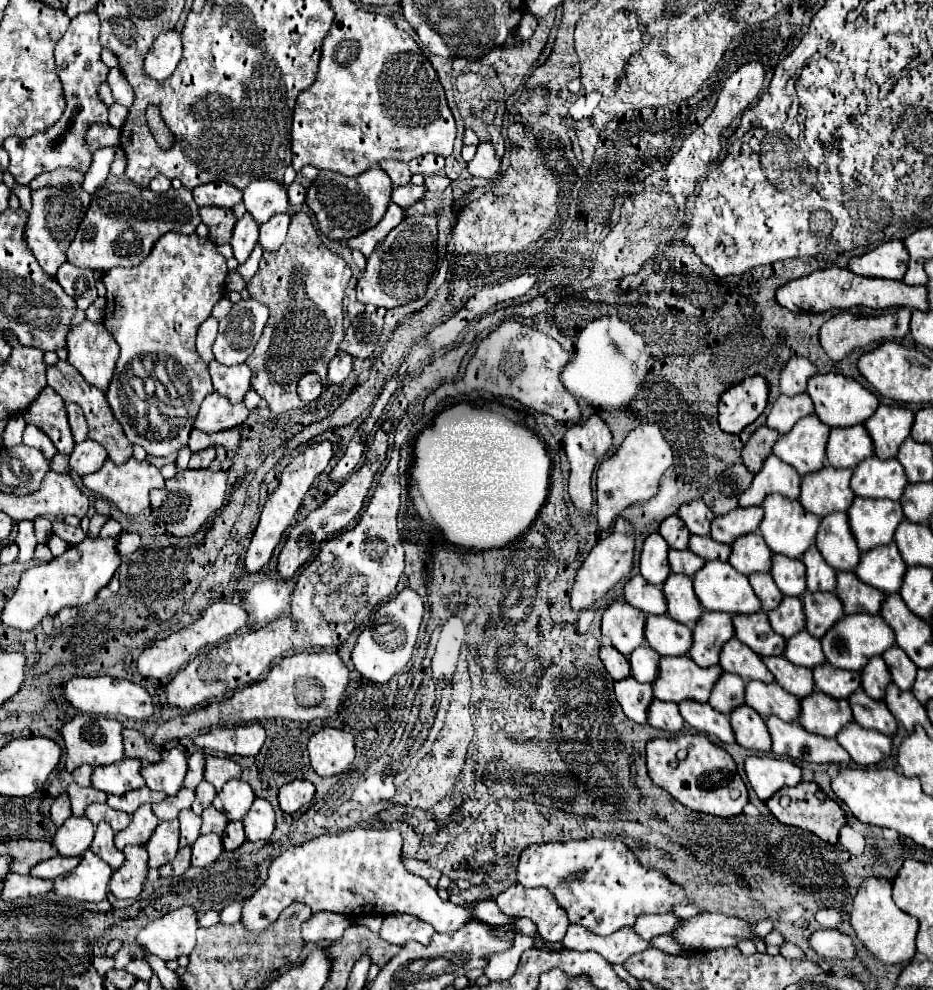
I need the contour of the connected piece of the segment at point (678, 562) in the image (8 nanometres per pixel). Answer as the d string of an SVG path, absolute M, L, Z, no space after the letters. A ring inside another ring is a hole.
M670 550L668 552L668 562L670 562L670 570L672 572L686 574L690 578L706 564L704 558L692 554L690 550Z

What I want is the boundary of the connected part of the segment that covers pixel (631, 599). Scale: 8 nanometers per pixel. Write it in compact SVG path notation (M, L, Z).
M634 576L624 586L624 598L630 606L644 614L666 614L666 598L660 586L646 582L642 576Z

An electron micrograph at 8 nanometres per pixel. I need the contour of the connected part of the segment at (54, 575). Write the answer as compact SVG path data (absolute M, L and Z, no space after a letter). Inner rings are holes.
M86 538L84 542L68 548L62 556L50 560L48 564L30 566L24 570L14 596L8 600L2 620L6 626L32 630L46 616L56 616L66 606L84 606L96 598L100 588L104 588L120 566L120 556L116 552L116 540L112 538Z

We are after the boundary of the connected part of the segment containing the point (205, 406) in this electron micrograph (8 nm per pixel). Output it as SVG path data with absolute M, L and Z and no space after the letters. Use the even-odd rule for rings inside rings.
M214 392L204 398L200 412L194 420L194 428L202 432L222 432L244 424L246 418L248 418L248 408L244 406L244 402L232 404L226 396Z

